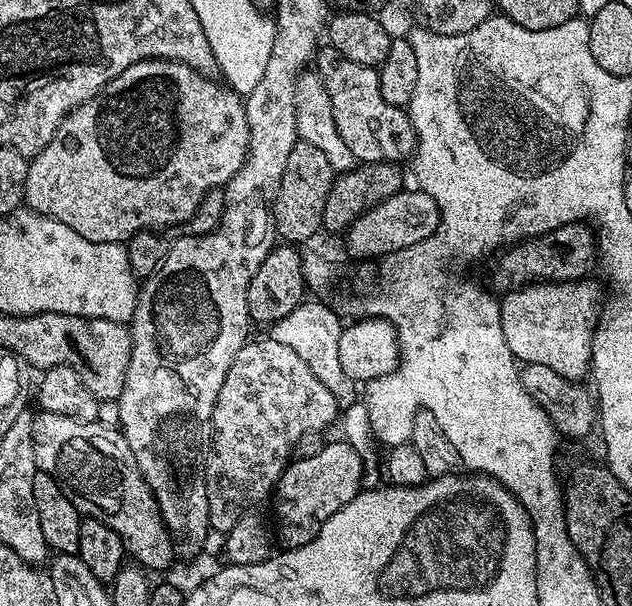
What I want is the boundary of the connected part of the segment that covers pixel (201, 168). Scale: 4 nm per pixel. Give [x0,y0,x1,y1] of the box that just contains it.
[23,58,250,244]

